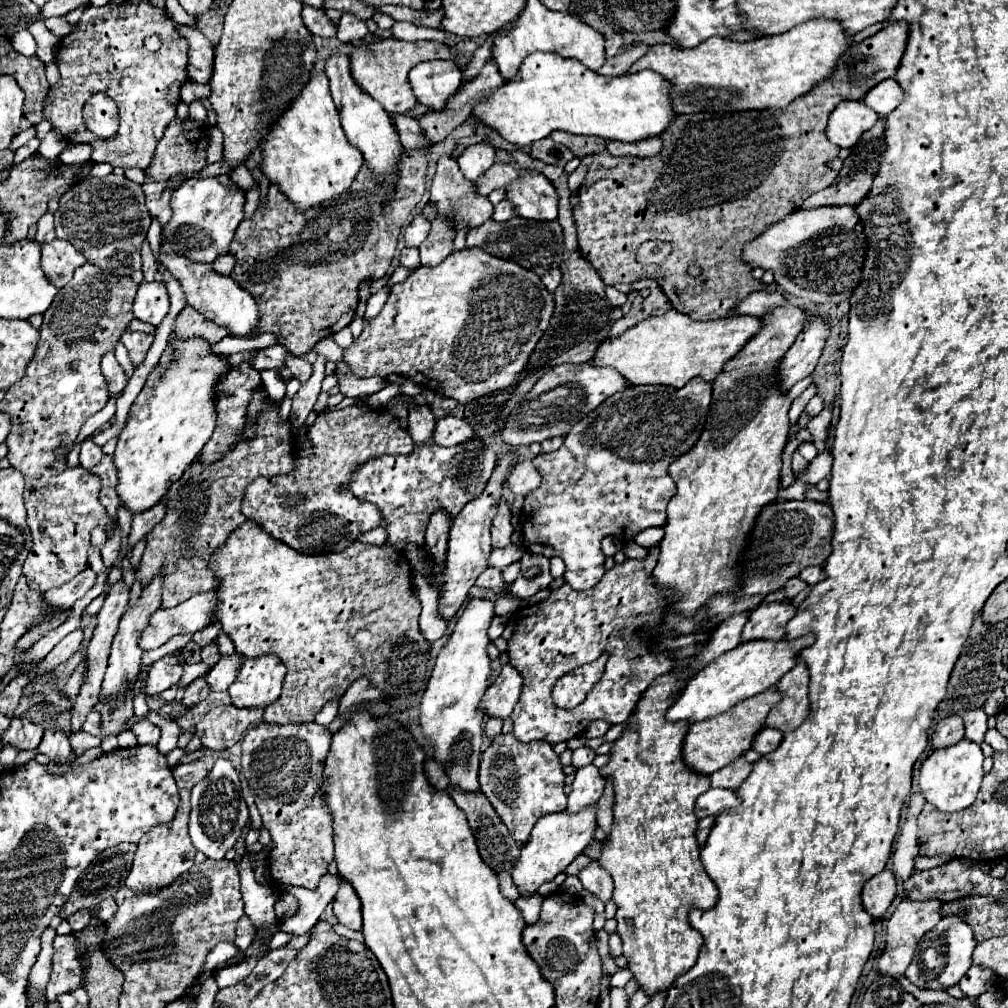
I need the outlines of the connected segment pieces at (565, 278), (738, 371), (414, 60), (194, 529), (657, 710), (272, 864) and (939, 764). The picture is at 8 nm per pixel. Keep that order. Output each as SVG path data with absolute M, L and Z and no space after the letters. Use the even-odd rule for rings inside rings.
M536 164L534 166L538 172L546 174L546 178L556 186L558 196L560 196L560 214L558 214L558 222L562 226L564 232L564 258L560 264L562 270L562 282L554 292L554 316L552 316L552 326L548 330L550 340L540 340L536 344L536 350L532 350L530 358L528 358L528 366L524 366L522 376L512 384L512 388L496 392L496 394L486 394L486 396L494 396L496 404L504 404L504 400L508 400L508 396L514 392L516 384L522 382L526 378L528 372L532 370L542 370L542 368L554 368L560 364L584 364L590 362L596 348L600 346L600 342L608 336L608 330L614 322L614 308L608 306L608 300L600 294L604 292L606 284L600 280L598 272L592 268L590 262L586 262L576 246L576 224L572 218L572 204L570 204L570 190L568 190L568 174L564 172L564 168L560 166L550 166L550 164Z
M794 304L784 308L780 306L764 314L760 322L762 330L758 330L750 342L730 362L726 362L724 370L712 382L714 394L710 414L698 442L668 468L678 492L668 502L668 522L664 526L660 558L652 572L652 580L664 590L668 606L684 618L696 618L716 594L740 590L740 554L752 534L752 522L756 522L756 514L760 514L768 502L778 500L782 450L788 442L788 410L792 400L788 398L788 392L776 386L776 366L780 366L780 358L800 334L804 310Z
M386 38L376 44L362 44L356 46L350 54L350 72L354 82L370 94L374 100L378 100L388 114L404 114L414 108L416 98L412 96L412 88L408 82L408 72L412 66L434 60L434 58L450 58L456 60L456 52L440 42L406 42L406 40L394 40Z
M256 390L248 408L248 426L244 434L252 436L252 440L238 442L222 460L210 466L192 464L164 496L168 500L168 512L148 534L148 544L136 570L136 578L146 586L148 580L166 568L162 608L178 606L190 596L218 586L218 578L212 578L208 560L214 550L222 546L240 524L246 522L246 516L240 512L246 486L258 476L278 476L294 468L290 422L278 422L278 406L264 400L260 390Z
M654 628L648 630L648 644L650 652L670 652L674 662L674 670L658 676L648 690L642 694L636 710L628 718L628 730L612 744L610 760L600 768L604 778L612 778L614 784L614 824L610 828L608 840L602 844L602 854L598 858L600 866L610 872L614 880L614 902L618 906L616 922L618 934L624 942L624 956L628 958L628 970L632 970L634 978L642 984L648 996L654 996L660 990L668 990L670 984L688 972L698 958L698 950L702 946L702 936L690 928L688 924L688 910L700 908L710 910L718 902L718 890L710 876L706 874L700 862L700 846L696 842L696 826L698 818L694 814L694 804L700 794L710 788L710 776L692 772L682 758L682 744L688 734L688 722L670 722L666 720L666 710L674 704L676 696L682 694L690 672L680 672L688 666L688 658L692 654L700 654L704 642L708 642L712 630L708 632L690 632L686 636L674 636L672 630Z
M268 724L254 726L242 740L242 772L256 796L256 808L264 828L270 832L272 850L268 856L270 878L280 888L302 886L316 890L320 878L334 860L332 816L320 792L324 760L330 750L332 734L326 726L310 724ZM302 774L310 774L302 788Z
M960 740L954 746L934 750L920 768L920 780L918 786L924 792L926 800L932 802L942 812L958 812L970 806L976 800L976 794L980 790L982 782L982 762L984 754L980 750L980 744L974 744L970 740Z

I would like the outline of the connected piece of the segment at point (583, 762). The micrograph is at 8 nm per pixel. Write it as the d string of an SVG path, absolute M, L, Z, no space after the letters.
M582 746L582 748L578 748L578 750L574 750L574 752L572 752L572 766L574 766L574 768L588 766L588 764L592 764L594 756L596 756L596 752L594 752L594 750L590 750L590 748Z

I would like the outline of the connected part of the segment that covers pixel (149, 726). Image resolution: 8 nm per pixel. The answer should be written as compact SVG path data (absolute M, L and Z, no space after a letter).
M148 718L138 720L138 722L132 726L132 732L138 736L138 744L152 744L152 746L158 744L160 728L154 726Z

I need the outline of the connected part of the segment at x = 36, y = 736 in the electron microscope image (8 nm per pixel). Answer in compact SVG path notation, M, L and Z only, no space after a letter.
M12 718L8 730L2 734L2 742L18 750L34 750L40 744L44 728L28 718Z

